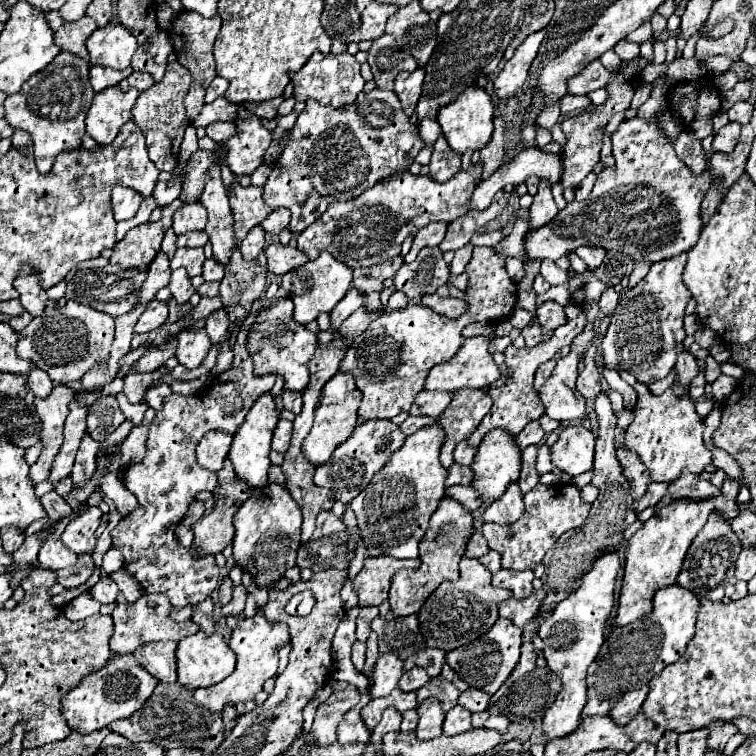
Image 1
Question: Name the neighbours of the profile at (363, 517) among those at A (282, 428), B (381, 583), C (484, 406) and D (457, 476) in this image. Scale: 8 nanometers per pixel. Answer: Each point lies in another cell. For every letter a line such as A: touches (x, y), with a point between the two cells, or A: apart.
A: apart
B: touches (393, 557)
C: touches (441, 444)
D: touches (445, 477)

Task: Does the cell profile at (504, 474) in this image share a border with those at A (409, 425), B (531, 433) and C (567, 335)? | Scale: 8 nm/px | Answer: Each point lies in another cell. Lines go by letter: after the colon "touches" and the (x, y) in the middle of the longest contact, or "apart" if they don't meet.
A: apart
B: touches (516, 444)
C: touches (495, 429)

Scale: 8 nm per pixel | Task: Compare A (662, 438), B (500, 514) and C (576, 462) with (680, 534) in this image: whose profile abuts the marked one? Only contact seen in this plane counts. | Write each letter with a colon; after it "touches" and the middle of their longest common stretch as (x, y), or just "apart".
A: apart
B: apart
C: apart

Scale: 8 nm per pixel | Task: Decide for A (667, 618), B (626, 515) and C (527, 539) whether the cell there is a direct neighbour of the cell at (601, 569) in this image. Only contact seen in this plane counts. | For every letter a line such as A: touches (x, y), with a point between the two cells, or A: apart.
A: touches (586, 676)
B: touches (574, 590)
C: apart

